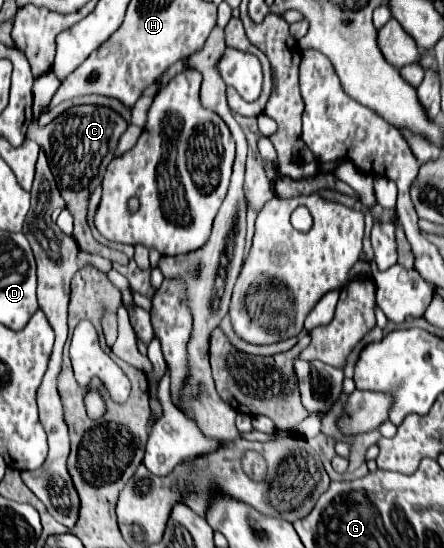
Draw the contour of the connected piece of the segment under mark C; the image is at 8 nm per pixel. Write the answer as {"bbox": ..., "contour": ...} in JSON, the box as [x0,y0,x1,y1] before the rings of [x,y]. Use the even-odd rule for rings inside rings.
{"bbox":[28,106,126,214],"contour":[[[74,106],[48,126],[28,130],[28,138],[32,138],[44,150],[58,182],[60,194],[68,202],[68,210],[72,214],[88,214],[88,186],[90,182],[102,182],[106,166],[112,162],[114,150],[118,148],[118,140],[126,132],[126,128],[126,120],[108,108]]]}

